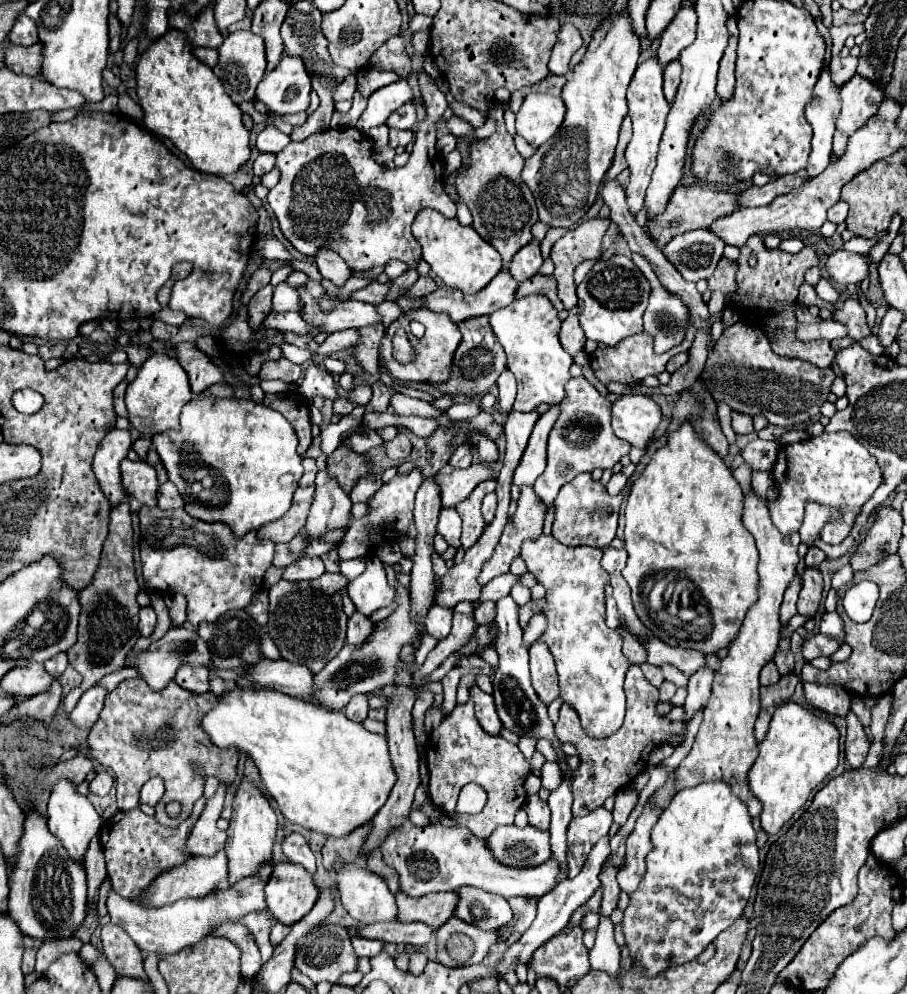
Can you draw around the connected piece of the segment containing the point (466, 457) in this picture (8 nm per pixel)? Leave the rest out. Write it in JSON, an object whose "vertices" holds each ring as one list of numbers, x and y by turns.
{"vertices":[[466,444,458,446,450,458,450,464,456,468,468,468,472,464,472,446,466,446]]}

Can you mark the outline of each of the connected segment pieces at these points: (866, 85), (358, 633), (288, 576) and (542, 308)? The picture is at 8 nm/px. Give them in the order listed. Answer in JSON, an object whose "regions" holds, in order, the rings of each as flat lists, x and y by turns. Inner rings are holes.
{"regions":[[[854,76,840,88,840,114,836,118,836,130,846,136,854,134,878,112,878,106,884,98,884,92,878,86,872,86,866,78]],[[354,612,348,620,348,644,364,642,364,638,368,638,368,634,372,634,372,630,374,630,374,622,368,616]],[[300,558,292,566,284,568,284,580,300,582,300,580,314,580,324,574,324,562,320,558]],[[540,294,518,298,510,306,490,314,490,326,508,356,508,370,518,382,514,410,528,412,530,406,538,406,542,402,560,402,564,398,564,382,570,380,568,370,572,366,572,356,558,340,560,318,552,302]]]}

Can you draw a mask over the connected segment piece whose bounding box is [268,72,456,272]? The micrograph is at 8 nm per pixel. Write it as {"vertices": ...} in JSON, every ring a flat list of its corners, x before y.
{"vertices":[[424,72,418,76,418,82,426,106,426,118,418,124,414,150,406,166,388,170,378,164,374,160,374,146,370,138,358,128,322,130,302,142,290,142,282,152,276,154,276,168,280,170,280,180,268,192,268,202,278,218,282,234,300,254,314,256,320,248,332,248,356,272,384,266,390,260,402,260,410,268,416,268,418,260,422,258,422,248,412,234,412,222,416,214,424,208,434,208,446,218,456,218,456,206,442,186,442,162,436,152,436,122,442,118,444,110,448,108,448,102,446,96]]}

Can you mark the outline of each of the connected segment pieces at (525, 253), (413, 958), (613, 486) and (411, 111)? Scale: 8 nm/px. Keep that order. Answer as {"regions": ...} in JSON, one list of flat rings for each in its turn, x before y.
{"regions":[[[536,240,528,242,528,246,524,246,522,250,518,250,510,262,510,274,514,280,524,282,528,278,532,278,542,266,542,254,540,254,540,246]],[[418,950,410,952,410,972,412,972,412,974,422,974,426,962,428,962,426,954,422,954,422,952,418,952]],[[616,472,612,478,610,478,610,482,608,482,608,486,606,486,606,490,608,490,608,494,612,494,612,496,616,496,624,486,626,486,626,480,628,480,628,476,624,476,622,472]],[[406,102,404,106,400,106,388,120,386,120,386,126,388,128,400,128,400,130,406,130,406,128,412,128,412,124,416,122,416,106]]]}

